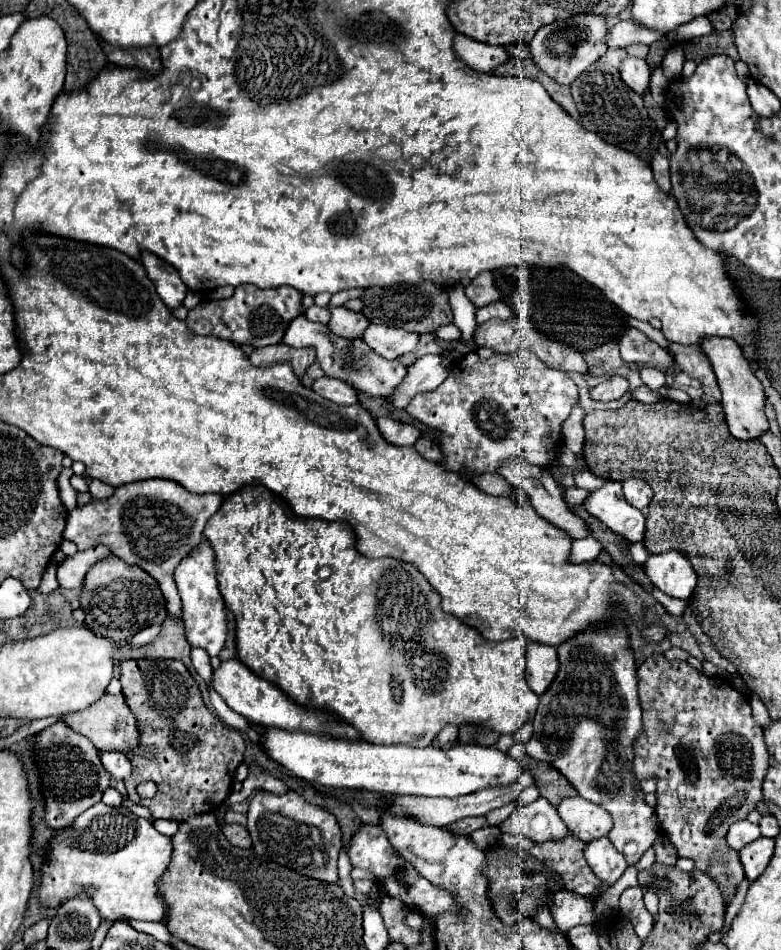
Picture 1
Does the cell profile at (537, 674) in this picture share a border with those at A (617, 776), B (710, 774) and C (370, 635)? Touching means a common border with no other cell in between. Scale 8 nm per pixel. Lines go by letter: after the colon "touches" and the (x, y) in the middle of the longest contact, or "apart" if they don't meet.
A: touches (556, 673)
B: apart
C: touches (526, 672)

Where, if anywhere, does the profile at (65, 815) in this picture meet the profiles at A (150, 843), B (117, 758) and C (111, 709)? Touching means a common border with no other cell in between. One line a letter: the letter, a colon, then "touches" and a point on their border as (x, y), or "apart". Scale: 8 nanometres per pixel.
A: touches (78, 815)
B: touches (102, 765)
C: touches (81, 734)

